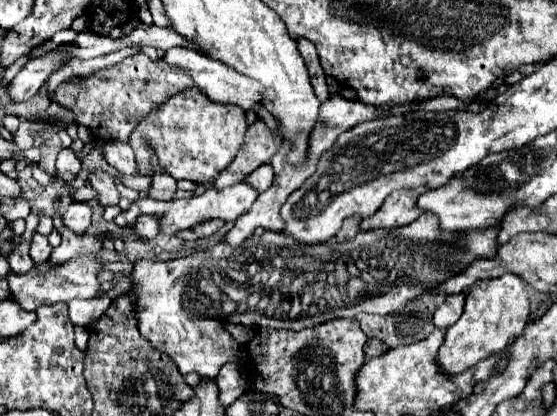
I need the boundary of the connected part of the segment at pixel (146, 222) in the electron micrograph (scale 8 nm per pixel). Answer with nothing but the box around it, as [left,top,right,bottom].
[134,217,158,239]

